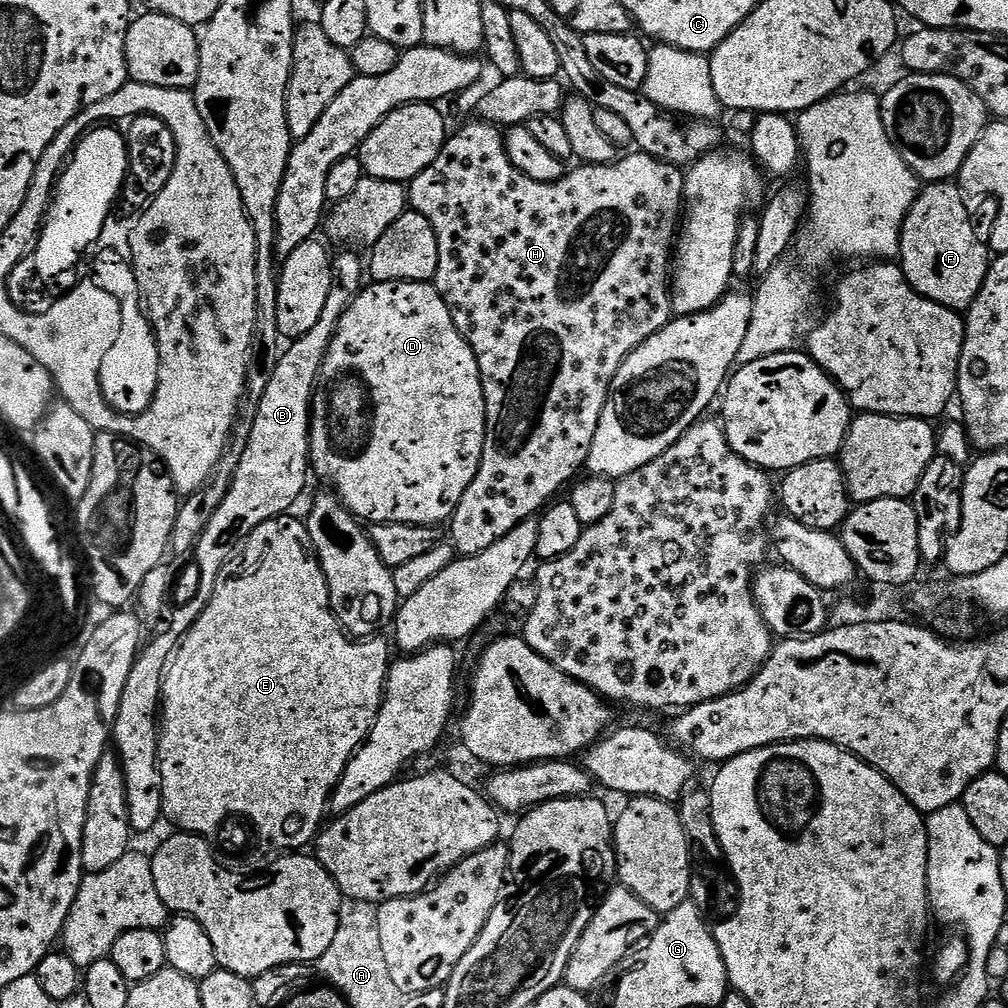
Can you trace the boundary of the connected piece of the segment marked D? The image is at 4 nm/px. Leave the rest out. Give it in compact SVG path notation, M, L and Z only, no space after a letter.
M372 282L369 285L369 288L368 285L361 287L360 293L342 314L319 370L313 401L312 430L308 434L310 468L332 487L329 489L334 490L349 512L361 522L369 525L402 522L440 526L451 521L458 502L462 502L462 494L466 494L466 486L474 482L474 474L478 474L478 466L482 462L482 450L486 442L486 402L478 358L466 338L462 338L458 326L454 326L454 318L450 318L450 310L446 302L442 302L435 283Z

